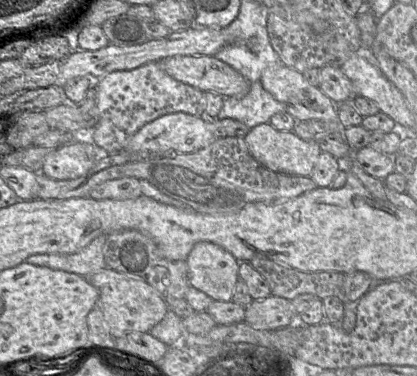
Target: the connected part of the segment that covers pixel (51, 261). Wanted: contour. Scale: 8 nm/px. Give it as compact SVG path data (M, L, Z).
M100 235L88 246L74 254L35 254L28 257L25 262L35 266L74 273L82 277L90 277L106 268L104 246L107 238L107 235Z

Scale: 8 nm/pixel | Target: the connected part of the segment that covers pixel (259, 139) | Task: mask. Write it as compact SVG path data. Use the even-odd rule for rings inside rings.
M270 122L259 124L244 137L249 152L262 166L278 173L310 176L321 153L318 140L305 141L293 131L281 131L273 127Z

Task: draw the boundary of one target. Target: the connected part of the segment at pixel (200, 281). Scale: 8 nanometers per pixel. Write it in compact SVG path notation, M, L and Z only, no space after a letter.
M197 242L186 258L188 283L212 300L230 301L237 281L240 262L224 248L209 242Z

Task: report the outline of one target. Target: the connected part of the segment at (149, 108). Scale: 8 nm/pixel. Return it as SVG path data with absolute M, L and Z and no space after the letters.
M149 62L132 70L111 72L95 82L98 97L98 123L90 133L90 141L100 148L103 154L118 153L125 148L127 140L144 125L163 115L176 112L184 112L197 117L205 115L204 92L172 78L161 68L159 62Z

